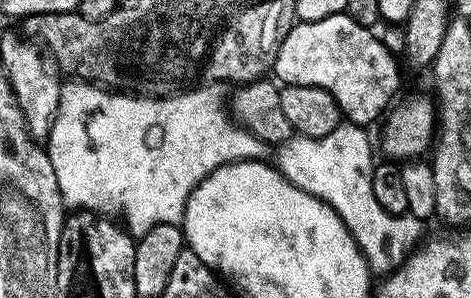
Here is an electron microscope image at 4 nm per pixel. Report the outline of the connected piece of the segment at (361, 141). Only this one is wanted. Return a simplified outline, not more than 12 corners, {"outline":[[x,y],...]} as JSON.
{"outline":[[360,126],[281,143],[275,166],[327,203],[370,271],[418,249],[423,222],[371,192],[375,146]]}

